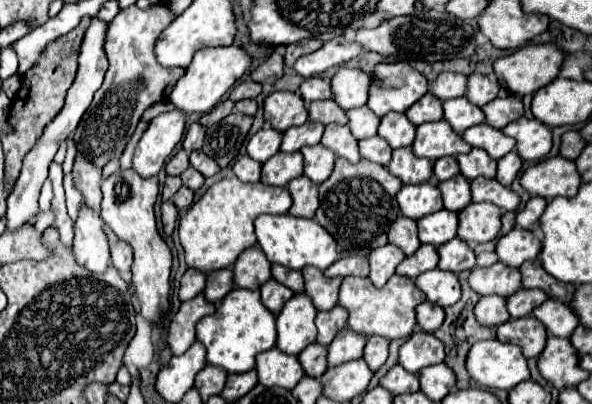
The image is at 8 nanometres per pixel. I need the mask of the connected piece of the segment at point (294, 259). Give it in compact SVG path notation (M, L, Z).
M262 214L254 222L256 226L256 236L258 236L258 246L264 250L266 258L274 264L282 264L292 270L302 270L304 266L312 264L318 266L320 270L326 270L332 266L334 260L338 260L338 250L334 238L330 238L328 230L322 230L314 218L296 218L292 214Z

